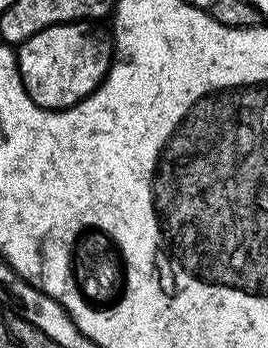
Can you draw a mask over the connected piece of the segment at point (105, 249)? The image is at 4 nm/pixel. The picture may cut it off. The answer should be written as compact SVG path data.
M86 222L77 229L73 239L66 245L66 262L68 262L69 276L73 284L73 292L79 293L83 304L95 309L95 312L111 312L120 307L126 300L129 280L127 250L117 241L104 226Z

